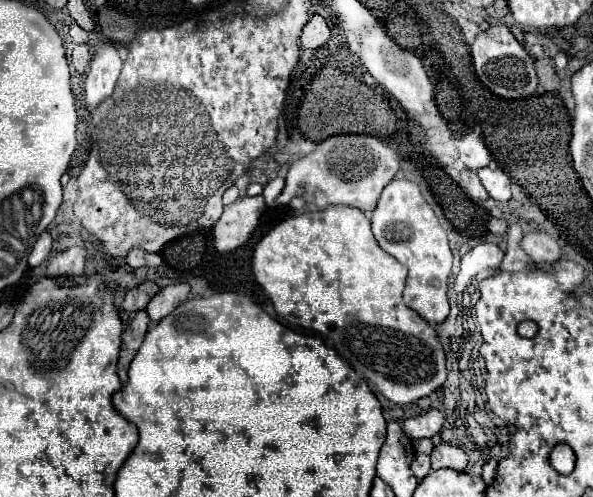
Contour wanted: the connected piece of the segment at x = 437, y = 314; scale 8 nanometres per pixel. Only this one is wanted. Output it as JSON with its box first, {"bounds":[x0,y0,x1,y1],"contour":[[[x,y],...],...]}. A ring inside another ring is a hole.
{"bounds":[371,180,453,324],"contour":[[[393,180],[381,192],[379,204],[371,216],[371,230],[379,246],[409,268],[407,286],[403,291],[403,303],[421,314],[429,324],[439,324],[449,314],[447,281],[453,254],[449,250],[447,232],[439,226],[435,212],[425,202],[415,182]]]}

